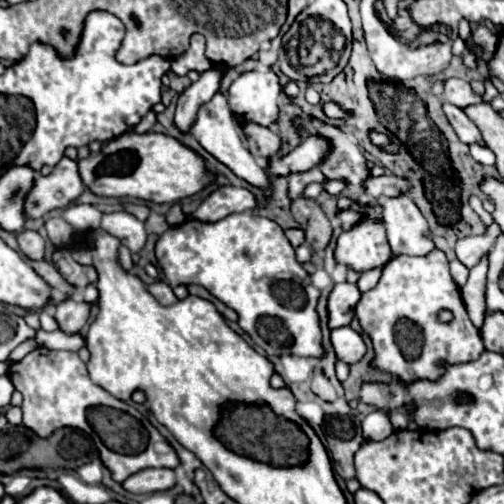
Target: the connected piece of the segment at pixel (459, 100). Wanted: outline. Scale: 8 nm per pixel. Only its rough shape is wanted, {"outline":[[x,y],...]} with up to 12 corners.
{"outline":[[444,81],[444,99],[462,109],[482,101],[466,81]]}

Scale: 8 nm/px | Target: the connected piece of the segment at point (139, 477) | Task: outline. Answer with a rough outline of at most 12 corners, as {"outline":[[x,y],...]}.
{"outline":[[144,469],[122,485],[130,493],[150,495],[178,483],[172,469]]}

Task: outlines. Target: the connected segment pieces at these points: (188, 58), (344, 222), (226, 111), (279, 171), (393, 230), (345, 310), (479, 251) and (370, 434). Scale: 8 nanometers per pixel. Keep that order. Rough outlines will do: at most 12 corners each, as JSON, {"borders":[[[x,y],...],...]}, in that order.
{"borders":[[[192,35],[190,49],[172,59],[170,71],[206,71],[212,63],[204,55],[202,35]],[[354,209],[338,211],[342,229],[350,229],[358,221]],[[228,101],[198,109],[192,135],[238,177],[266,191]],[[310,135],[286,157],[272,159],[272,175],[308,171],[326,155],[326,139]],[[408,195],[380,205],[392,259],[434,249]],[[354,283],[334,285],[328,301],[330,329],[354,319],[362,293]],[[492,223],[484,235],[460,239],[456,255],[468,269],[500,235]],[[372,411],[362,419],[366,441],[382,441],[394,433],[388,415]]]}

